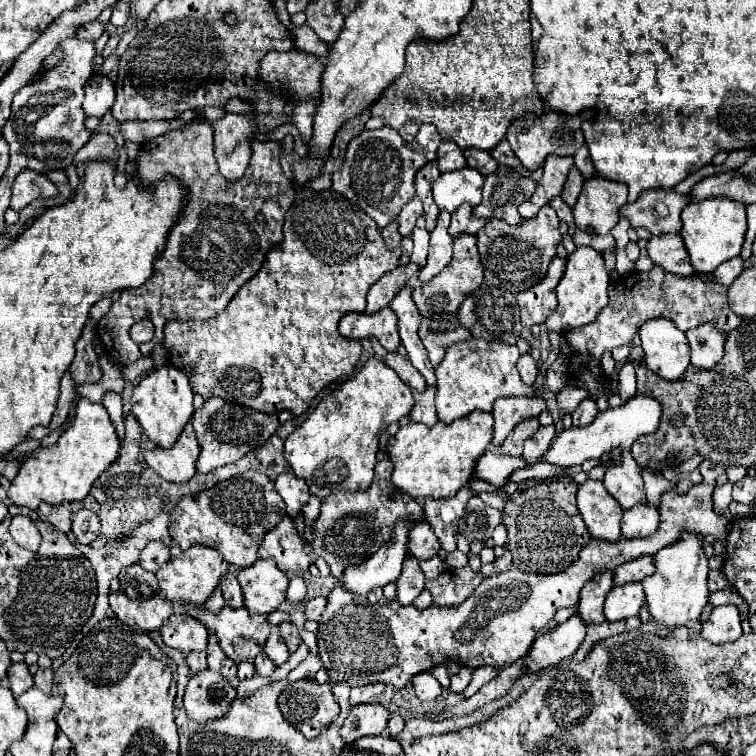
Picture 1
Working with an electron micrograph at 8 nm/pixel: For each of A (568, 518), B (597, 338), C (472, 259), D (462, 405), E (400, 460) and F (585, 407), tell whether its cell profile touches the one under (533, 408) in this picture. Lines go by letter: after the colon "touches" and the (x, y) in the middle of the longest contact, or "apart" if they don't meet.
A: apart
B: apart
C: apart
D: touches (510, 396)
E: touches (493, 428)
F: apart

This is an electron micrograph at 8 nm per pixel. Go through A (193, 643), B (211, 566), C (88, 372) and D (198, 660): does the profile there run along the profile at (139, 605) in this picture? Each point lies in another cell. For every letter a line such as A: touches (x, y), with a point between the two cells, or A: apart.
A: touches (166, 621)
B: touches (161, 590)
C: apart
D: apart

